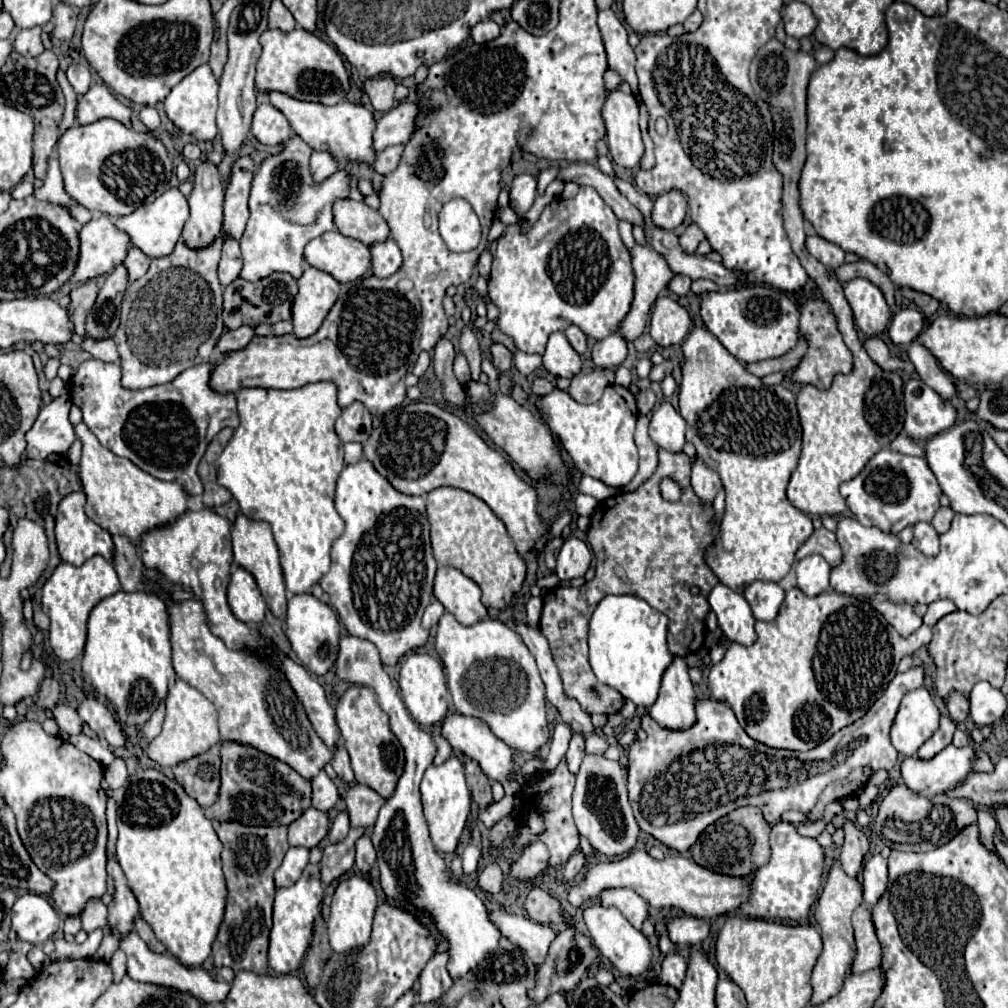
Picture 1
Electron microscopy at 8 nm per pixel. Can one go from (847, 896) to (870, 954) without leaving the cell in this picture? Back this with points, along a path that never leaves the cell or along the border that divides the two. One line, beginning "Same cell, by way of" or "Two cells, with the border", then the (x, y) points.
Two cells, with the border (852, 974), (852, 965), (854, 959), (856, 958), (857, 947), (851, 918), (854, 914), (854, 911), (864, 902)

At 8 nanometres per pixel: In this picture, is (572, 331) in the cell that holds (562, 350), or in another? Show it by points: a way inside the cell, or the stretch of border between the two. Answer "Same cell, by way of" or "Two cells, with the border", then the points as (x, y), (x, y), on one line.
Two cells, with the border (564, 332), (566, 334), (566, 337), (568, 338), (568, 341), (572, 344), (572, 347), (574, 347), (574, 349), (581, 356), (585, 357)

